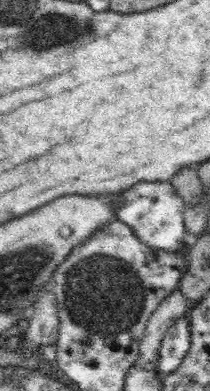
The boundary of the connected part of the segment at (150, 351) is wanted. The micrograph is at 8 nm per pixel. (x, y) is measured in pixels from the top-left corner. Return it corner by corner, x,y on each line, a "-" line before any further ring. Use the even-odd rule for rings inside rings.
182,290
169,294
159,307
151,314
144,331
144,336
140,345
140,355
138,363
147,369
153,370
153,359
157,355
157,349
163,336
175,325
179,318
185,318
187,313
187,296

